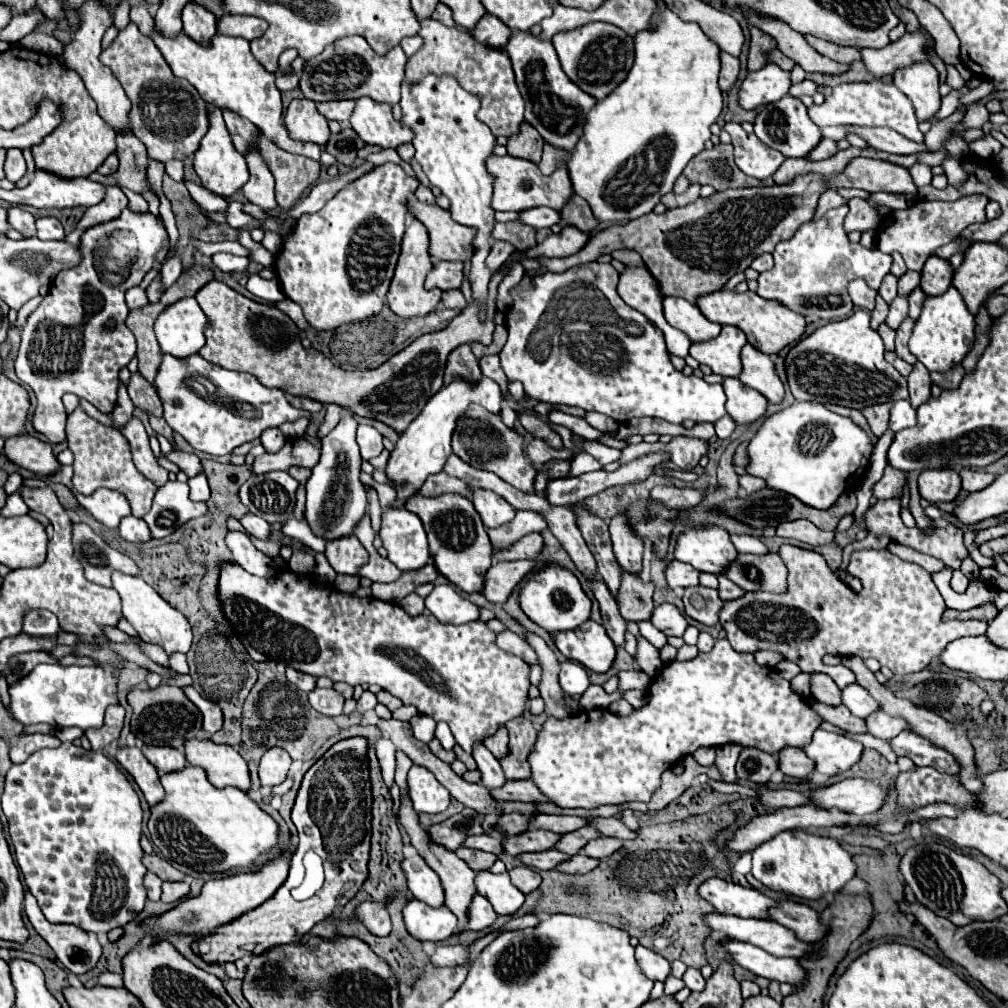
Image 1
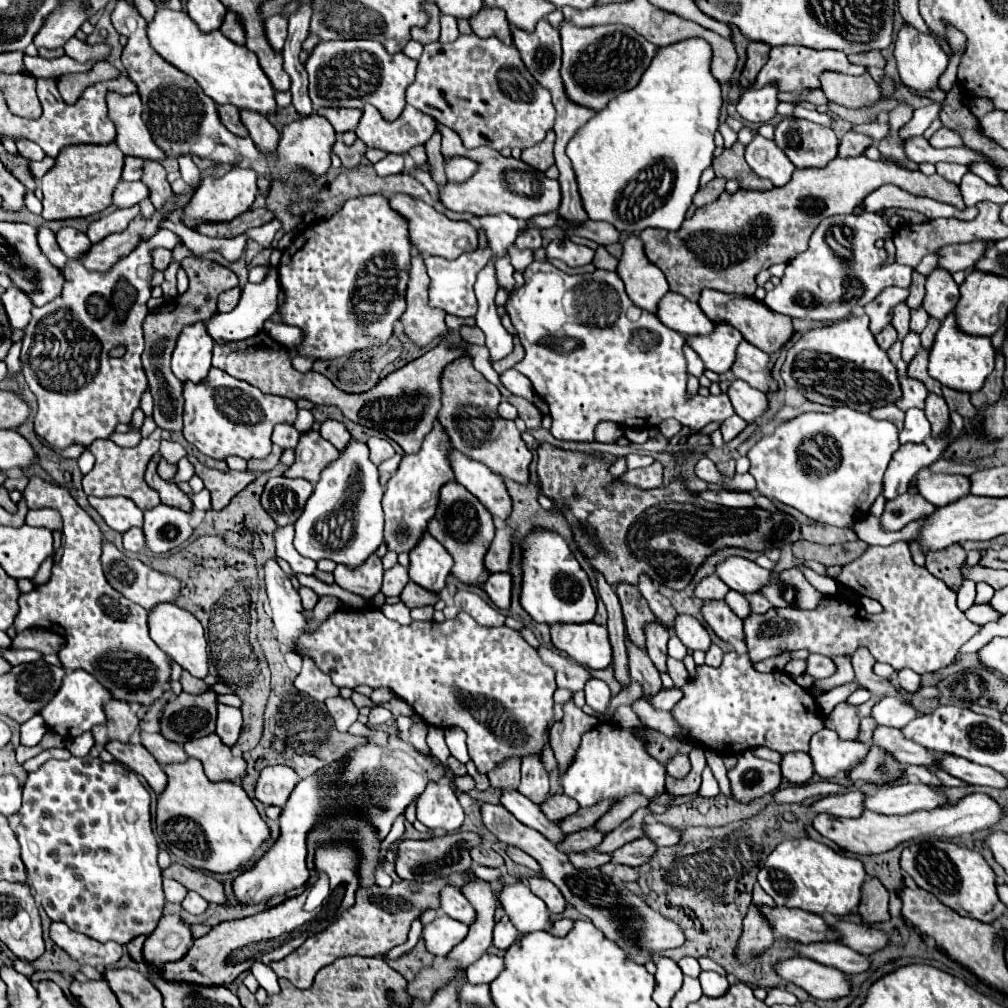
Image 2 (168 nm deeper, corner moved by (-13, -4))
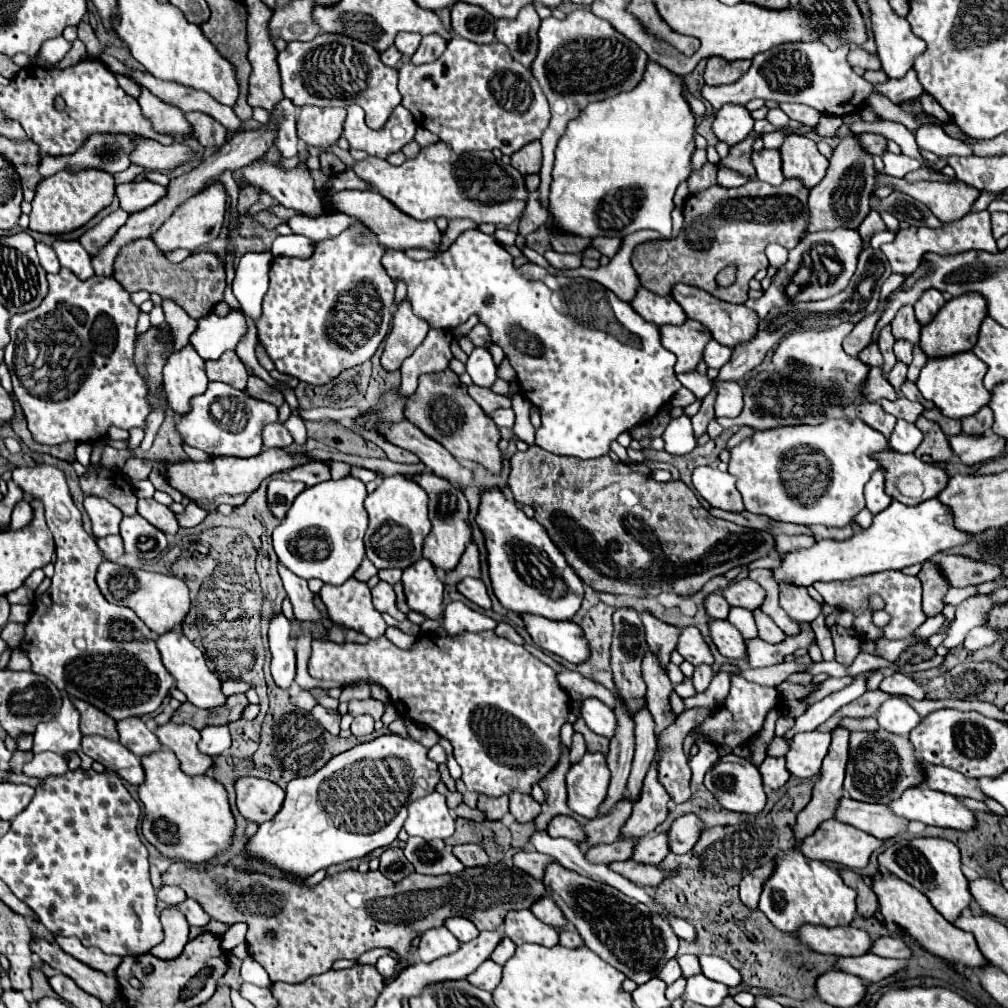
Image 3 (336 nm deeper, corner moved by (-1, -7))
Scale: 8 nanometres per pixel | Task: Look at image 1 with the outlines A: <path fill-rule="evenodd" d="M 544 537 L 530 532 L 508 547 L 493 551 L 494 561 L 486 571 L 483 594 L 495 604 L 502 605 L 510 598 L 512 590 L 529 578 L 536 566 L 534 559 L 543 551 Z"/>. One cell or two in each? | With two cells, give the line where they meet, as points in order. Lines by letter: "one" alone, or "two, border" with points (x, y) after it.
A: two, border (494, 560), (524, 558), (533, 560)

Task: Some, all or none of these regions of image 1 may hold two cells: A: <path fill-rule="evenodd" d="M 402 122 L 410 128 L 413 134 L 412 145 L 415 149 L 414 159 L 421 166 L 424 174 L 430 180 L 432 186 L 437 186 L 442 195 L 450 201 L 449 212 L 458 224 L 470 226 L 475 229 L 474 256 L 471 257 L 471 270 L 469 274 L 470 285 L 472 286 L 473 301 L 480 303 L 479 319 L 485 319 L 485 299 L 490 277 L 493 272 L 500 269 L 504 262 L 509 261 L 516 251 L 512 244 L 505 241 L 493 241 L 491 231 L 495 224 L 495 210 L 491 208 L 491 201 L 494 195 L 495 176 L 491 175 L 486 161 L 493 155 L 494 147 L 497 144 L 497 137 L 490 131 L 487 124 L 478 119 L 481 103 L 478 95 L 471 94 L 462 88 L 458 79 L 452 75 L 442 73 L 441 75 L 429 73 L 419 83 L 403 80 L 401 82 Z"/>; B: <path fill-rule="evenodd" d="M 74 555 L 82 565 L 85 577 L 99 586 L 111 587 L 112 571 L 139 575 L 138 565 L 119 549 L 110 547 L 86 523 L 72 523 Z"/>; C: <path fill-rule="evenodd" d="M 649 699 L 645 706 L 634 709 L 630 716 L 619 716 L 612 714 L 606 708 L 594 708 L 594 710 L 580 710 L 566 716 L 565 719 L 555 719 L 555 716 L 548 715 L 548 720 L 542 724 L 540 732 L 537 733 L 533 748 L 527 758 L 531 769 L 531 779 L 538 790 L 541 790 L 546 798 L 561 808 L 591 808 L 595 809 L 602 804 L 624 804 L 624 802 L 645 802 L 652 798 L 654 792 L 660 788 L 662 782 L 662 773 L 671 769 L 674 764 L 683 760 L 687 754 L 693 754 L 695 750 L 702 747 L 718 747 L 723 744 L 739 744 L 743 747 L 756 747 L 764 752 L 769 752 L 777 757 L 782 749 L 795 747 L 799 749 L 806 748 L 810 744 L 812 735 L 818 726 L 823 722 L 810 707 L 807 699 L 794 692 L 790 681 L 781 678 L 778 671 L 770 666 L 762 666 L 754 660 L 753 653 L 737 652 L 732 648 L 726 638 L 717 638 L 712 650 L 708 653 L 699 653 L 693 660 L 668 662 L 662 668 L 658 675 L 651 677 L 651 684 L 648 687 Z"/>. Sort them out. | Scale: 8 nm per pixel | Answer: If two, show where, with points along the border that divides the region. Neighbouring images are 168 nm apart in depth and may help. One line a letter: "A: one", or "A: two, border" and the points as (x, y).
A: two, border (493, 241), (484, 261), (484, 264), (492, 272)
B: one
C: one

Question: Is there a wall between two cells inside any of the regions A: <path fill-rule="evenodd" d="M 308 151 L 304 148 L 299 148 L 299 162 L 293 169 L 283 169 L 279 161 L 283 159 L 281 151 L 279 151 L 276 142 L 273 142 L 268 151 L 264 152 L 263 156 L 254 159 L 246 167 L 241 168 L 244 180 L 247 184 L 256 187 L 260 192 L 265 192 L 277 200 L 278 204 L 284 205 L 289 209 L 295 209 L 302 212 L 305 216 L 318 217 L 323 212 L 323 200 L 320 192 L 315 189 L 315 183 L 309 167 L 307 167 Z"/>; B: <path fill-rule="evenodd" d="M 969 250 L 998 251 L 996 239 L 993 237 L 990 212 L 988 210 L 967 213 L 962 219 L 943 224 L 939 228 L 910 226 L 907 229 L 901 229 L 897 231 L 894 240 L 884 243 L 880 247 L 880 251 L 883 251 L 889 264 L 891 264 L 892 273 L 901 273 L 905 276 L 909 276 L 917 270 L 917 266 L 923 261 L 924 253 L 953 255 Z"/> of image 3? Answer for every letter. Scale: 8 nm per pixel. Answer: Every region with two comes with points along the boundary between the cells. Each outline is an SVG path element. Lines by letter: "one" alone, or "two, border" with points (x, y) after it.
A: one
B: one

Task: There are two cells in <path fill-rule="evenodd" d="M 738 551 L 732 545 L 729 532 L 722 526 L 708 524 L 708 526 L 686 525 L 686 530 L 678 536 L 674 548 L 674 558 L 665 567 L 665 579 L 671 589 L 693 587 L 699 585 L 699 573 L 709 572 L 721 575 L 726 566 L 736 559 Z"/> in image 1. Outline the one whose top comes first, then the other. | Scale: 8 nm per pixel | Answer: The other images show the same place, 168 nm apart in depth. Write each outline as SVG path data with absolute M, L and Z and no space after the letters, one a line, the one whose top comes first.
M708 524L708 526L686 525L686 530L678 536L674 548L675 560L691 564L691 567L694 567L699 573L709 572L715 575L721 575L726 566L736 559L737 554L739 552L732 545L729 532L716 524Z
M672 560L665 567L665 579L671 589L699 585L699 571L679 560Z

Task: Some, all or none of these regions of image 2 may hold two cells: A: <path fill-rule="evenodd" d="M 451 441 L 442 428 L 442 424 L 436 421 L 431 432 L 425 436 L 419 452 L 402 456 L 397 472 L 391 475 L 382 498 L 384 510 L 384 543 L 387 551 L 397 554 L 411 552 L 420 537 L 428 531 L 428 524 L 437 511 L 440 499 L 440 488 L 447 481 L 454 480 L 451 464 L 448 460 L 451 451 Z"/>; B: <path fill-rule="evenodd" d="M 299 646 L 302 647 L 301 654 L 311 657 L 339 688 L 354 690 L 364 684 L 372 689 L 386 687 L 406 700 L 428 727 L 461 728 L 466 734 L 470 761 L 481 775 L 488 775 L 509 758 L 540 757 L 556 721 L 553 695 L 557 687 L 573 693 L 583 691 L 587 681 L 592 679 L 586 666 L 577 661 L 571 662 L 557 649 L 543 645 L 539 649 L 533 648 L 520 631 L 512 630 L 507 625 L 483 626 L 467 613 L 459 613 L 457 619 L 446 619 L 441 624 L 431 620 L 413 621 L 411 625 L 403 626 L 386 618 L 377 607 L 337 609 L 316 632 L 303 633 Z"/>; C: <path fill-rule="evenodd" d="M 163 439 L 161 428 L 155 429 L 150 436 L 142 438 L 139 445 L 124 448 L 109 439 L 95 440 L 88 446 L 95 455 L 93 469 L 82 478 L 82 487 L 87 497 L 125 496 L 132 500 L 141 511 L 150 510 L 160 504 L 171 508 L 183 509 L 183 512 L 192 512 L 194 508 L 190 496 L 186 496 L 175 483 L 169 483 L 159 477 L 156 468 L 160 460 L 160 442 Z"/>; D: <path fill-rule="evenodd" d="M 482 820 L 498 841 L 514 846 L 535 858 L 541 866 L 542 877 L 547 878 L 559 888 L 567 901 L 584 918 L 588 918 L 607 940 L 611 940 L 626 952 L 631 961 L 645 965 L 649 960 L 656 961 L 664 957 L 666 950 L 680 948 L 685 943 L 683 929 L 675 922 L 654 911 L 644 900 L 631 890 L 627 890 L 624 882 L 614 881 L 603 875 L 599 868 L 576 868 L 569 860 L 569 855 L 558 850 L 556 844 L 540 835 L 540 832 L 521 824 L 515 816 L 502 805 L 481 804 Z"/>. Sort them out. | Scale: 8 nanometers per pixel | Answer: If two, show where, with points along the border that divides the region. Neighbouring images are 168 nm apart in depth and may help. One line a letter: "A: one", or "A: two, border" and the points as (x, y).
A: one
B: two, border (537, 649), (538, 655), (554, 670), (557, 686)
C: two, border (158, 453), (146, 465), (143, 478), (158, 494), (160, 502)
D: one

